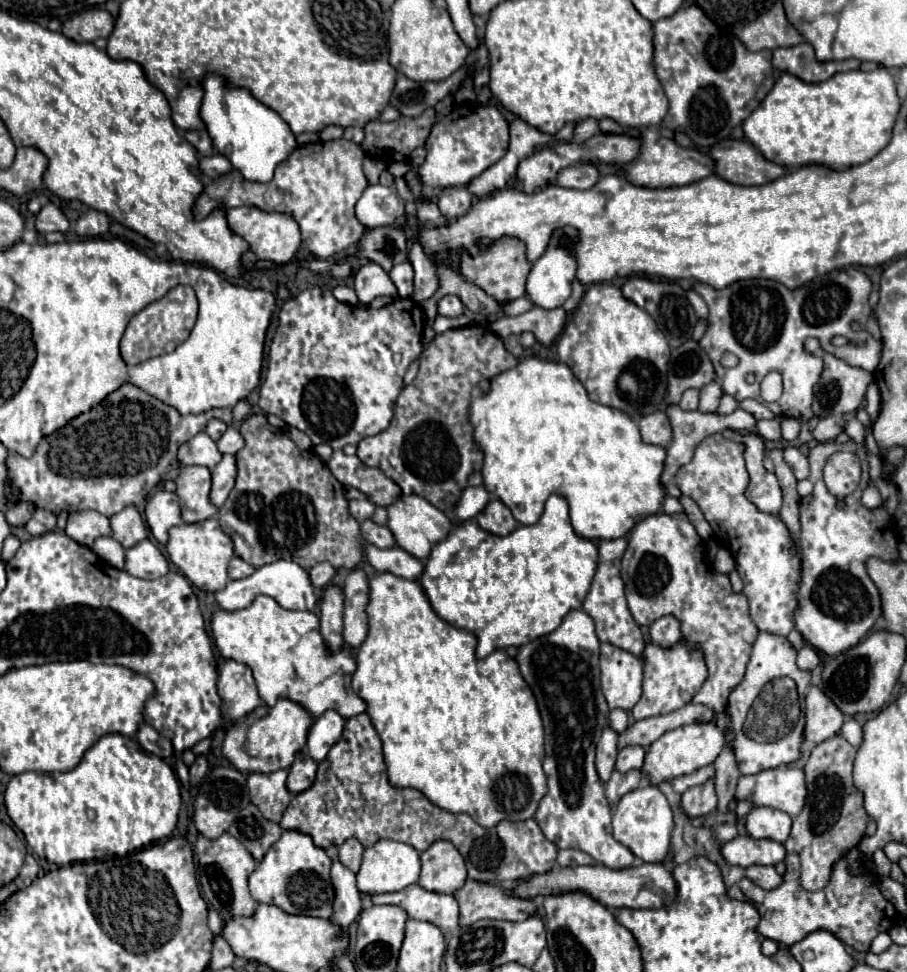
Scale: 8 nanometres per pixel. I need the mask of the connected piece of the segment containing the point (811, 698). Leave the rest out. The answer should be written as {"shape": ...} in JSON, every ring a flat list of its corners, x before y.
{"shape":[[810,687,806,695,806,725,804,725,804,741,812,745,820,745,826,739,840,735,840,727,844,723,844,715,824,693,820,687]]}

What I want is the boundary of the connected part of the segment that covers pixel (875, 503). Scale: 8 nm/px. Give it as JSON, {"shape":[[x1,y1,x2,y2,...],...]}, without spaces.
{"shape":[[870,485,870,487,862,493,862,505,864,505,866,509,876,509,876,507,880,507,880,503,882,503,882,497,880,497,878,489,876,489,874,485]]}

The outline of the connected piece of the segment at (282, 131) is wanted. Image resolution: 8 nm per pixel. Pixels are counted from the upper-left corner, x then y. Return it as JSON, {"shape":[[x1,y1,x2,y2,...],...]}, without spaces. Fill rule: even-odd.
{"shape":[[212,73,204,75,200,85,204,91,200,117,206,125,214,149,220,155,228,157,232,167,242,173,244,179,262,183,270,181,276,165,280,165,280,161,286,161,288,155,296,149,296,137,290,131,288,123,276,111,262,105,248,89,224,89,224,83,214,83]]}

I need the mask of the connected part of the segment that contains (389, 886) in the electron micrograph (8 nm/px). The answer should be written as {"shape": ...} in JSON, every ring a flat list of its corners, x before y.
{"shape":[[382,839,364,851,362,867,356,873,358,889,362,893,368,893,368,895,400,891,412,883,418,883,418,877,420,877,420,855,418,855,418,851,406,843,388,841,388,839]]}

